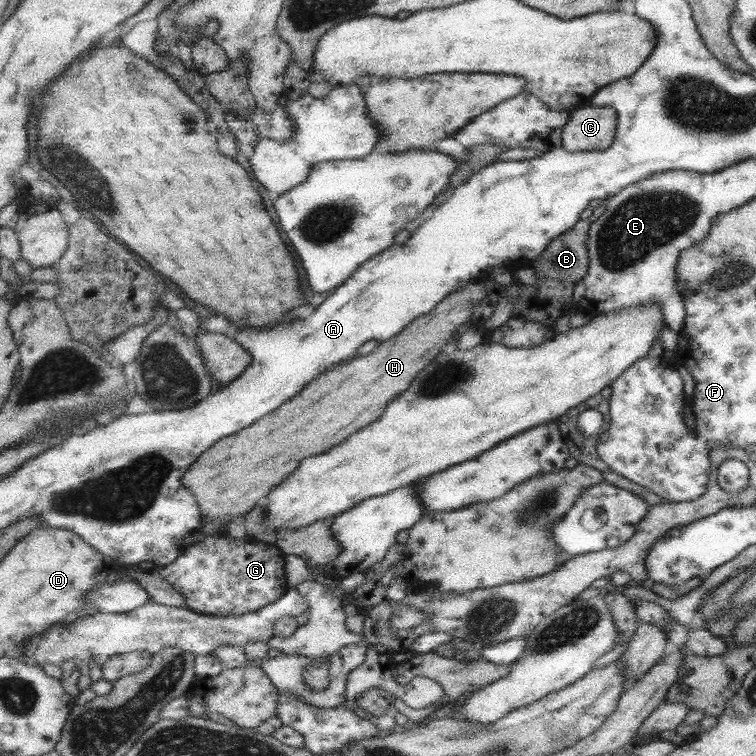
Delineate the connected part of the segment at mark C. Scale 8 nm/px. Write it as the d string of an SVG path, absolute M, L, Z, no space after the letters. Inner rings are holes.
M585 106L573 109L560 132L560 146L567 152L603 151L609 148L616 129L613 107Z

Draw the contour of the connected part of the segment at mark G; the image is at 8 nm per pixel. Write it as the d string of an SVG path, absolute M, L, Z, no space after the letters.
M227 533L214 534L191 545L175 562L159 571L160 575L185 597L189 609L211 616L241 616L254 613L279 601L291 587L286 573L286 554L280 547L250 536L235 539Z

